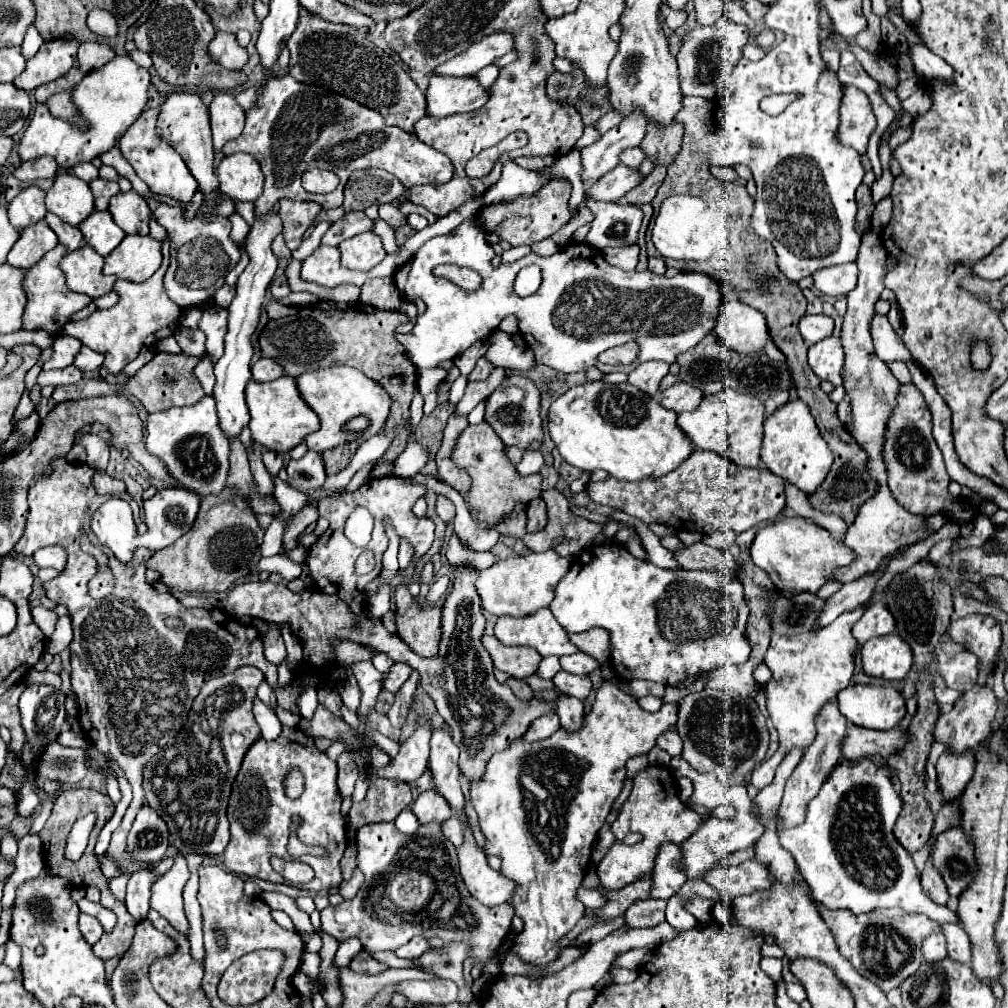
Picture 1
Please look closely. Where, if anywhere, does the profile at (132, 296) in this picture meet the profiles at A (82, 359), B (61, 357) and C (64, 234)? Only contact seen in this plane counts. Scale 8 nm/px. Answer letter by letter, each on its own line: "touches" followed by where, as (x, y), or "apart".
A: touches (97, 352)
B: touches (73, 338)
C: apart

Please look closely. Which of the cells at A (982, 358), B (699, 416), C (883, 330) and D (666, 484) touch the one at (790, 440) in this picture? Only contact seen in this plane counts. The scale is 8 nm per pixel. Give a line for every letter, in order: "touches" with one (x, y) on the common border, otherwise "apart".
A: apart
B: touches (761, 442)
C: apart
D: touches (773, 473)

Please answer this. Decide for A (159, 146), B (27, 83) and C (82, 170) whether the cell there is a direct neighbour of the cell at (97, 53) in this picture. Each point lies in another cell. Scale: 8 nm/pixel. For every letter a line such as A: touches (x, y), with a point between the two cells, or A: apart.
A: apart
B: touches (77, 51)
C: apart

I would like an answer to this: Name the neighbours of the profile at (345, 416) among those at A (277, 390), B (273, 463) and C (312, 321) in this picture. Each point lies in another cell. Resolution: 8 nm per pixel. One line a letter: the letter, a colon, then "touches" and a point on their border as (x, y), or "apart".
A: touches (310, 407)
B: apart
C: touches (363, 374)

